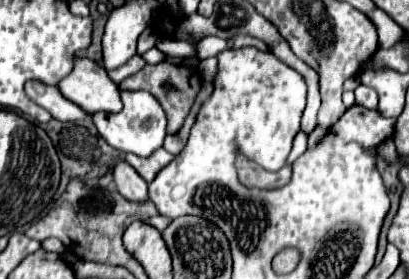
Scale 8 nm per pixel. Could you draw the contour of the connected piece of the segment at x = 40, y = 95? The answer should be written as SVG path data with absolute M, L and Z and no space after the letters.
M31 80L25 84L25 92L27 96L43 106L55 120L67 122L67 120L83 120L87 114L73 102L69 102L57 86L47 86L47 84L39 84L37 80Z

